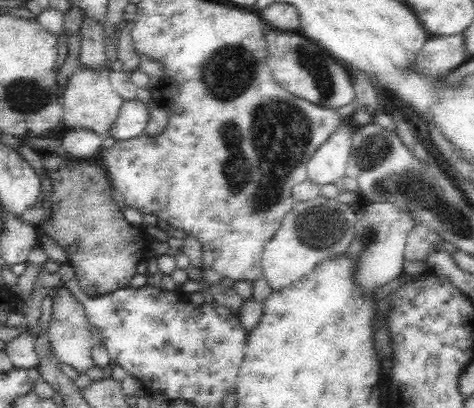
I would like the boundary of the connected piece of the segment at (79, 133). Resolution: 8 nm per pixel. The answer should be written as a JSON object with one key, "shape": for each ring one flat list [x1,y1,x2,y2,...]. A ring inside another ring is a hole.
{"shape":[[69,128,61,137,66,155,74,160,97,158,102,150,101,145,104,139,104,136,82,128]]}

